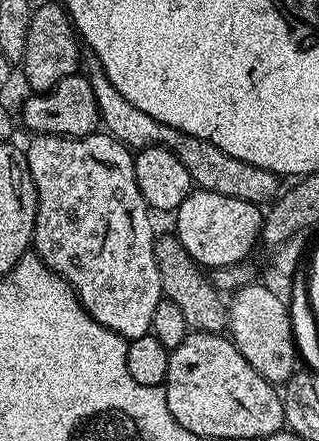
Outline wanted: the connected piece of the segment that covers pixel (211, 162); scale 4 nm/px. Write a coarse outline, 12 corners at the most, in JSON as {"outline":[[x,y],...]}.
{"outline":[[92,50],[80,65],[105,132],[134,151],[166,146],[197,188],[252,201],[279,196],[279,174],[132,107]]}

